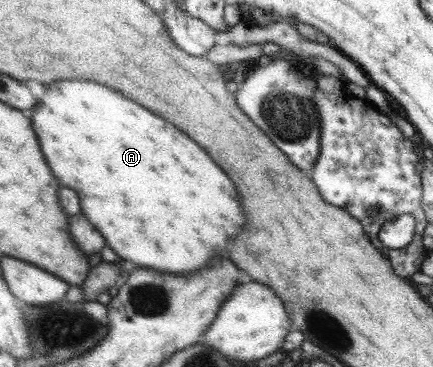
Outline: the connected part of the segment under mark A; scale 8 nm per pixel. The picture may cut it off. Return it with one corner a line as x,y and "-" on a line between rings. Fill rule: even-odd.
92,81
50,83
38,105
42,107
32,108
29,120
54,179
62,187
76,191
82,215
96,227
118,259
128,266
187,274
201,270
214,258
226,258
226,241
242,225
238,199
228,177
194,141
144,107
124,99
118,91

